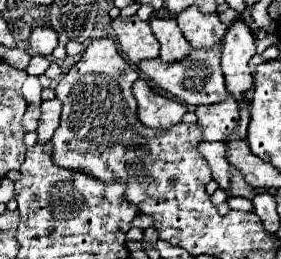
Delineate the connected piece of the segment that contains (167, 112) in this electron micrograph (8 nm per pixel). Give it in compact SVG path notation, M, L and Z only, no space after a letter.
M144 78L134 82L134 98L138 102L138 118L148 128L170 128L182 120L188 108L176 100L154 94Z

